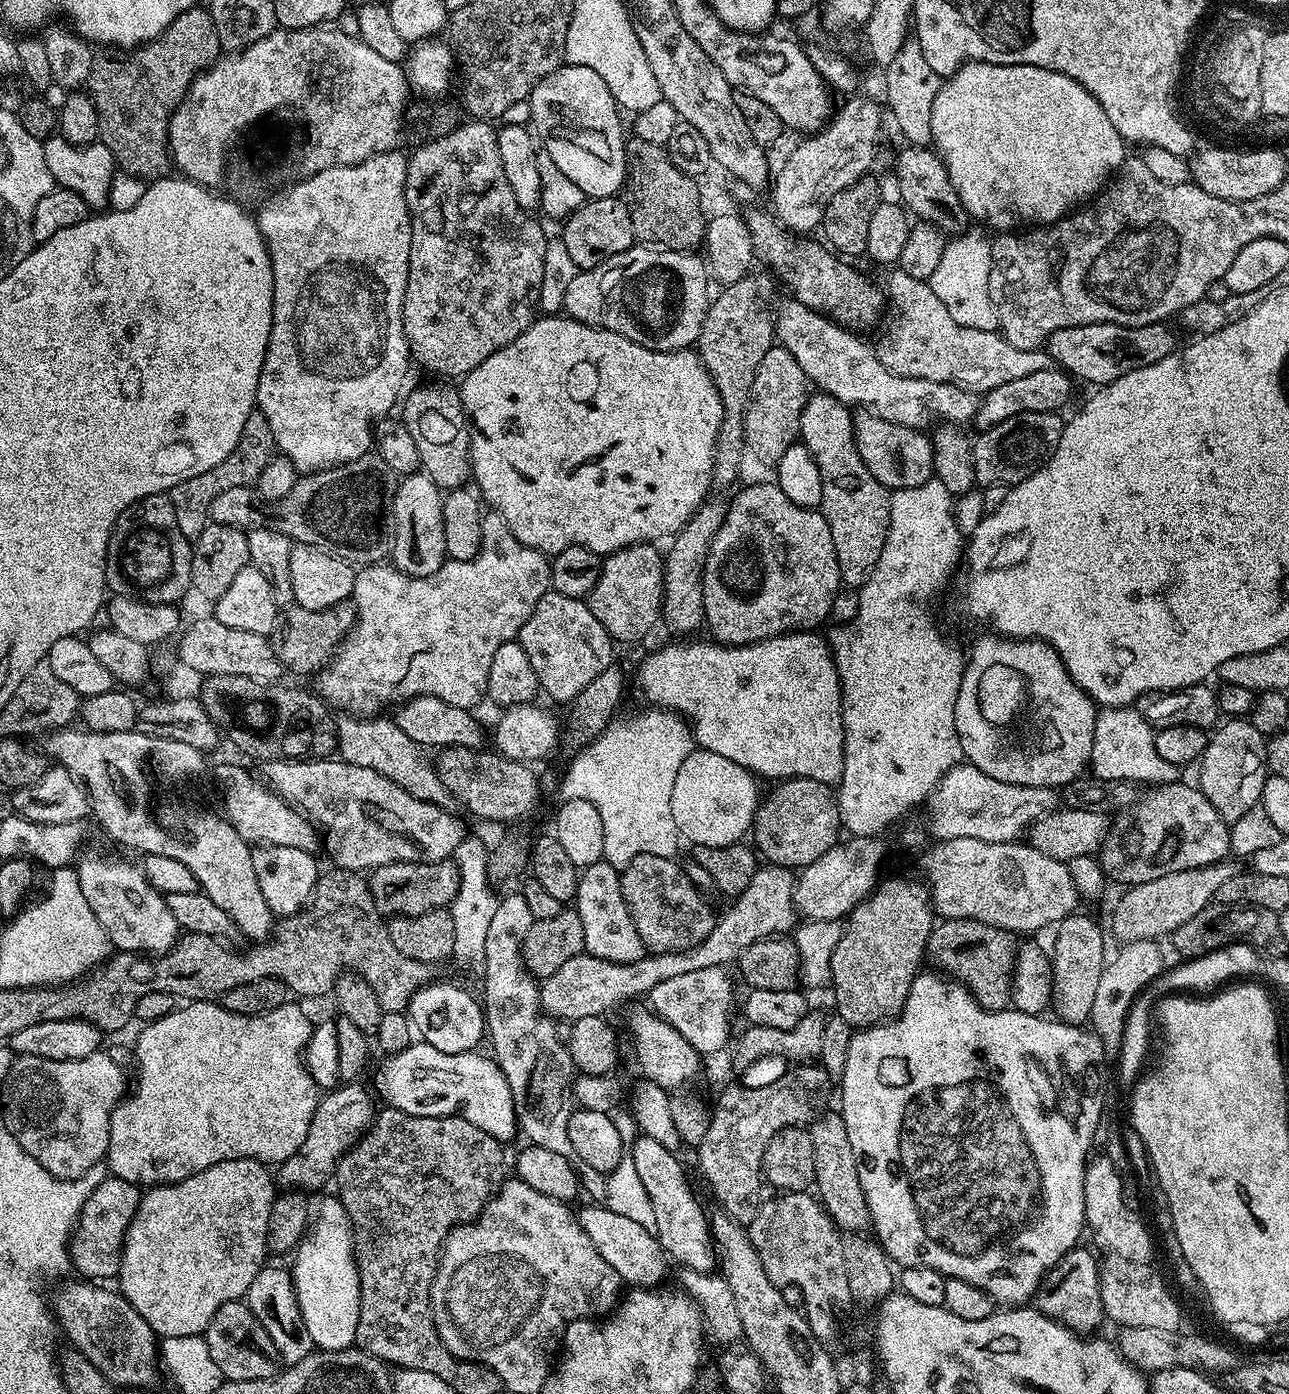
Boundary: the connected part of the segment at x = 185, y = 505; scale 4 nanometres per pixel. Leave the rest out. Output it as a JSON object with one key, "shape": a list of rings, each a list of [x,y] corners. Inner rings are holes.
{"shape":[[[259,414],[246,418],[240,441],[221,464],[214,466],[214,470],[206,470],[206,474],[186,478],[172,488],[170,495],[174,506],[174,518],[178,518],[178,527],[182,529],[182,534],[186,534],[186,538],[193,542],[199,538],[202,530],[206,530],[210,523],[210,506],[214,498],[218,498],[222,490],[230,490],[230,486],[255,485],[256,479],[262,474],[262,470],[266,470],[266,466],[277,452],[270,422],[266,422],[266,418]]]}

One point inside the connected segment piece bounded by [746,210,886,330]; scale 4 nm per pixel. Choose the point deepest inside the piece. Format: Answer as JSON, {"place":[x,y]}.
{"place":[820,280]}

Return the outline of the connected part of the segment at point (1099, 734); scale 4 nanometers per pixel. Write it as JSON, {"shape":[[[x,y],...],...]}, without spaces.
{"shape":[[[1125,706],[1122,708],[1100,708],[1096,713],[1096,725],[1094,726],[1094,746],[1092,747],[1092,758],[1090,761],[1090,772],[1095,779],[1103,780],[1105,782],[1141,782],[1145,780],[1145,785],[1155,786],[1158,784],[1170,784],[1177,779],[1176,772],[1178,772],[1177,765],[1166,762],[1162,758],[1158,758],[1158,750],[1156,749],[1156,732],[1151,724],[1140,715],[1135,707]]]}

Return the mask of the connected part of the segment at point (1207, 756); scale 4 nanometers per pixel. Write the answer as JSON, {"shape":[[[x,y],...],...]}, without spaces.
{"shape":[[[1225,719],[1209,735],[1206,750],[1198,761],[1199,768],[1200,793],[1231,826],[1234,822],[1238,822],[1238,818],[1242,818],[1242,814],[1246,814],[1246,810],[1255,808],[1260,803],[1262,786],[1270,775],[1266,762],[1266,737],[1252,725],[1251,719]]]}

